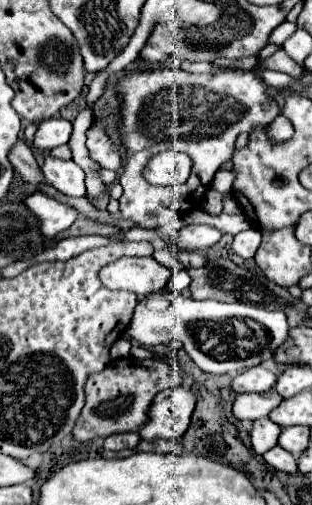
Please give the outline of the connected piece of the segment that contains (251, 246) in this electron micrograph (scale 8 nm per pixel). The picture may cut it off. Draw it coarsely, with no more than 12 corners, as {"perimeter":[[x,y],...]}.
{"perimeter":[[255,227],[237,233],[233,251],[253,259],[261,245],[261,231]]}

